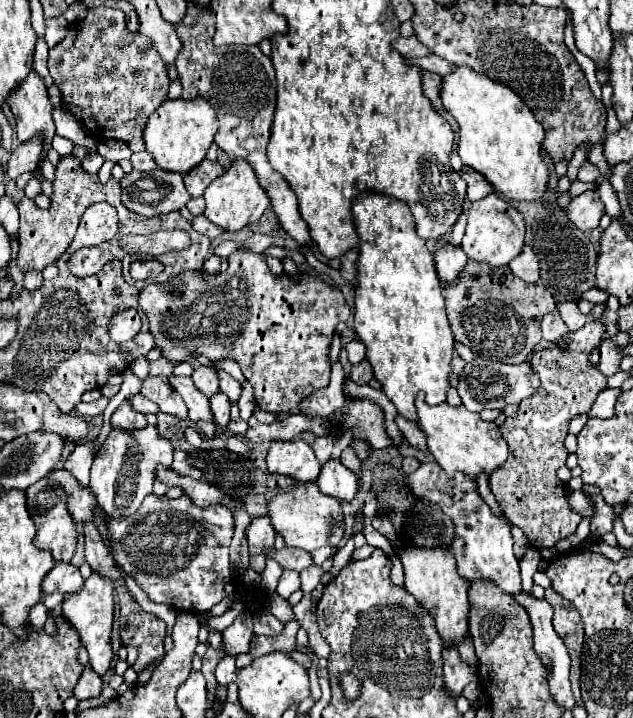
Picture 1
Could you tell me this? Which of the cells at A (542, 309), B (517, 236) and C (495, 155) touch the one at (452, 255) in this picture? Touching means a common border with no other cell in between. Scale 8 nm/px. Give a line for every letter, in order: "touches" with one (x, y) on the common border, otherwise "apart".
A: touches (459, 272)
B: touches (464, 251)
C: apart

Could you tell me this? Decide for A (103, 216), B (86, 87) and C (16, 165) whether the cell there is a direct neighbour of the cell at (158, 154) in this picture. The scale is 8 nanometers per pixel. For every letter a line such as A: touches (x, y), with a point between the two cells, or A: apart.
A: apart
B: touches (147, 120)
C: apart

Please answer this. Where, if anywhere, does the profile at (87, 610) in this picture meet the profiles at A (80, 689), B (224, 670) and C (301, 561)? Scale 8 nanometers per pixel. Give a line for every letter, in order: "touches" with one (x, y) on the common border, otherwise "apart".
A: touches (94, 670)
B: apart
C: apart

